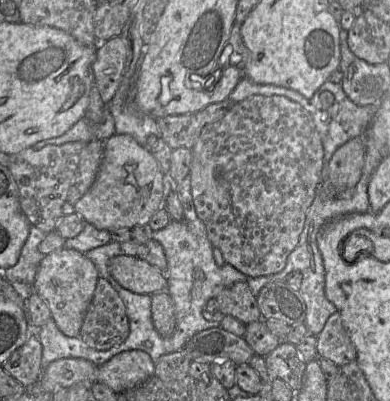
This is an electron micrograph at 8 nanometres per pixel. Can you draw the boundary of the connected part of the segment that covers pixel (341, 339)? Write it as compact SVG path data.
M339 312L331 315L317 336L317 355L343 366L356 360L356 349L347 333Z

